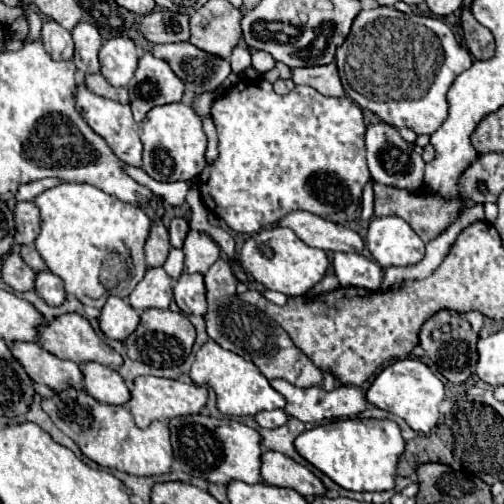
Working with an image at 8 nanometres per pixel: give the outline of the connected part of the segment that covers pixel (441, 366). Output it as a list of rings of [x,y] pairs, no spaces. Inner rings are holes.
[[[439,310],[433,314],[419,332],[419,344],[425,350],[425,354],[437,364],[437,370],[449,380],[449,382],[465,382],[469,376],[473,376],[475,364],[477,364],[477,336],[483,326],[483,314],[477,310],[471,312],[453,312],[453,310]]]

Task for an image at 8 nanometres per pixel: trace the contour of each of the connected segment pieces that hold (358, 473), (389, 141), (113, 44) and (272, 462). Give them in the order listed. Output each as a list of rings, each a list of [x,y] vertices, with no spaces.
[[[351,418],[307,430],[297,436],[295,450],[345,490],[383,492],[395,486],[397,460],[405,450],[405,440],[393,420]]]
[[[375,122],[367,126],[365,132],[365,146],[367,146],[367,166],[371,172],[371,178],[375,182],[387,184],[387,186],[397,186],[397,188],[407,188],[407,190],[419,190],[423,186],[423,170],[425,162],[411,144],[407,144],[399,130],[387,122]]]
[[[119,36],[111,38],[103,44],[99,52],[101,62],[101,74],[113,84],[113,86],[127,86],[133,78],[133,72],[137,68],[137,48],[131,38]]]
[[[269,450],[261,456],[261,478],[271,486],[293,488],[305,498],[325,494],[323,482],[311,470],[281,452]]]

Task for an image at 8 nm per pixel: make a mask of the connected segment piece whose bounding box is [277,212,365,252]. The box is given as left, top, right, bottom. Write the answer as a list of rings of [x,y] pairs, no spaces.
[[[311,212],[287,214],[277,224],[291,228],[305,244],[325,252],[361,252],[361,246],[365,246],[357,232]]]

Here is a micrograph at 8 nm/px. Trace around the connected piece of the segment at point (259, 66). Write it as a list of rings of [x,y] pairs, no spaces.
[[[263,50],[253,52],[253,68],[263,76],[265,72],[269,72],[275,66],[275,58]]]

